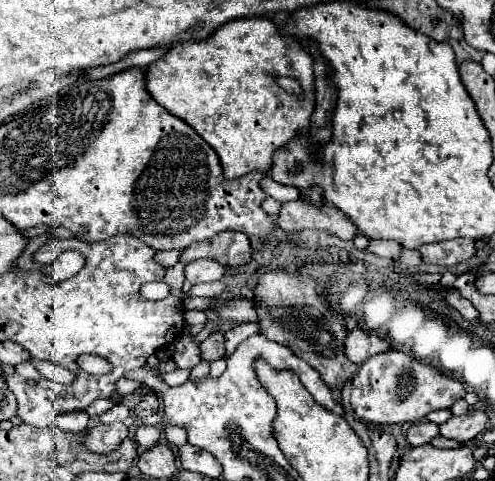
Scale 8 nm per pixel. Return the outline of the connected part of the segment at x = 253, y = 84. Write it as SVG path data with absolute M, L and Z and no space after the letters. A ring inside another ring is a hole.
M267 17L229 21L207 39L187 41L171 47L165 57L147 67L147 89L153 99L169 113L187 121L215 149L227 179L237 179L251 171L265 175L271 173L275 151L283 149L293 137L309 129L309 117L315 109L313 83L315 75L311 55L295 37L279 33L279 27ZM275 77L291 77L299 81L301 93L293 95L281 89L281 85L273 81Z

